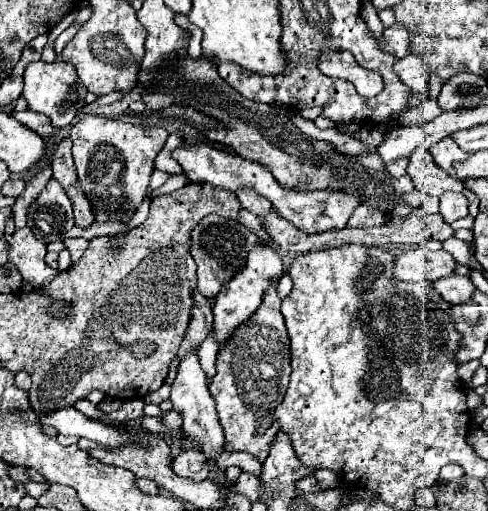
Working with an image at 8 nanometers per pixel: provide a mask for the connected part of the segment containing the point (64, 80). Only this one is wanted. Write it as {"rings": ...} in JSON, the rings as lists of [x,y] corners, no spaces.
{"rings":[[[33,62],[27,66],[25,70],[25,88],[23,88],[23,98],[29,104],[29,110],[35,112],[43,112],[49,120],[51,126],[55,128],[63,128],[73,124],[73,120],[77,118],[77,112],[85,106],[85,94],[73,94],[71,86],[77,84],[77,72],[75,66],[67,64],[67,62],[53,62],[53,64],[45,64],[45,62]]]}

